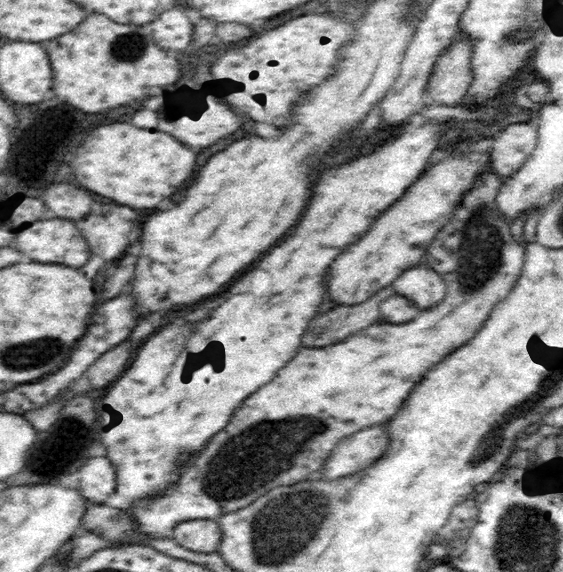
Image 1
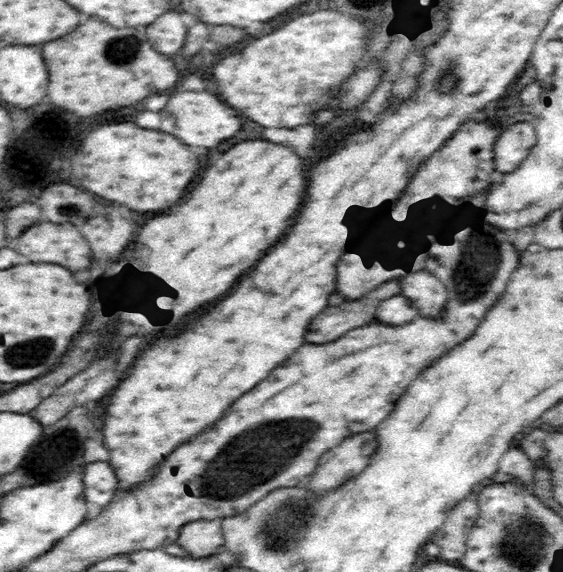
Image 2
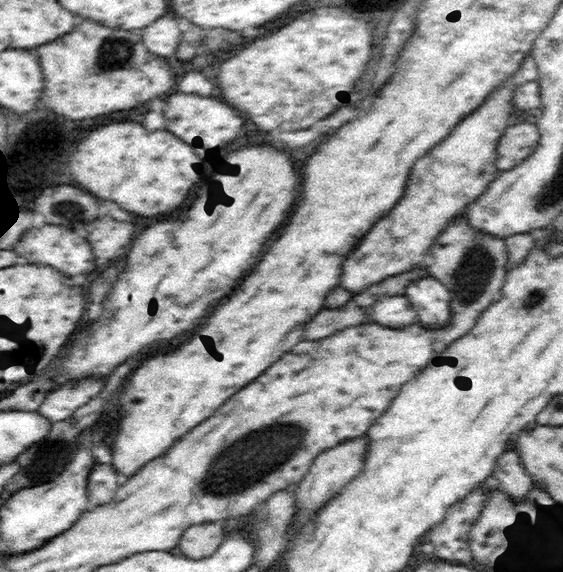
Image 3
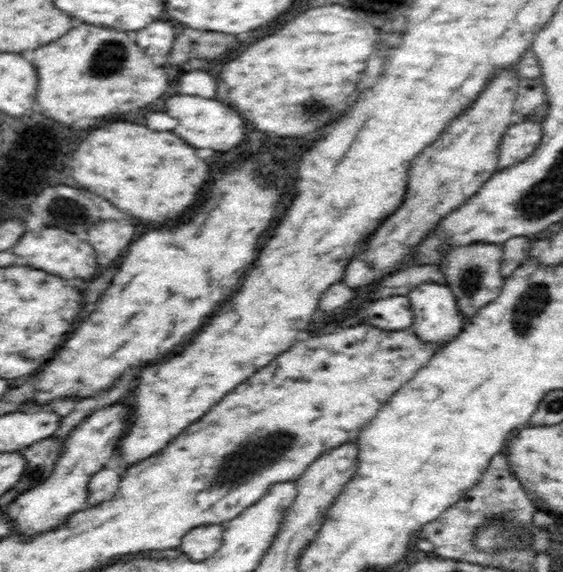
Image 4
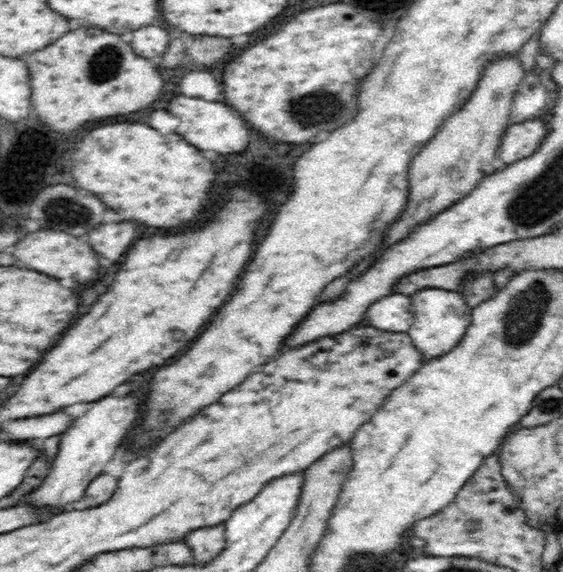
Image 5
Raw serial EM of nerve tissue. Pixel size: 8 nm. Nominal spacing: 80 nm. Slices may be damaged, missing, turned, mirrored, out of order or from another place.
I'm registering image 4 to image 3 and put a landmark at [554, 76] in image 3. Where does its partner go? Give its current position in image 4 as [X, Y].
[554, 76]

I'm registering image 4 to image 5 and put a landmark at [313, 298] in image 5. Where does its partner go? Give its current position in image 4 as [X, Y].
[313, 298]

